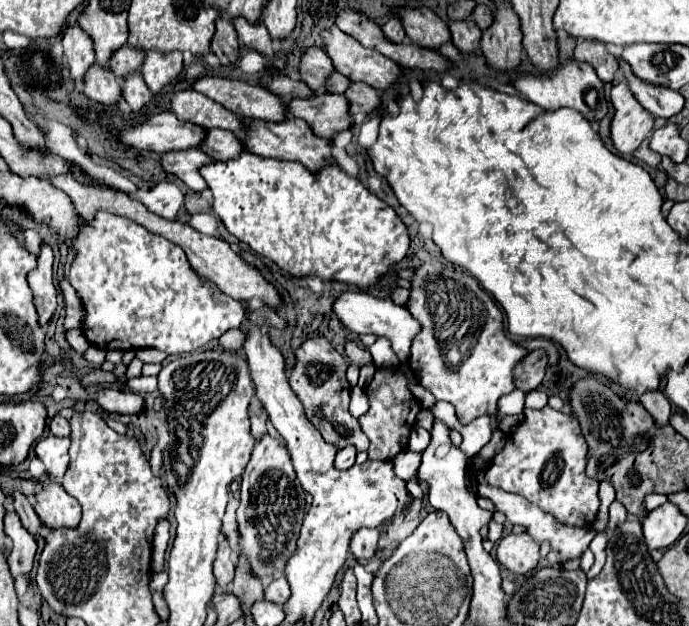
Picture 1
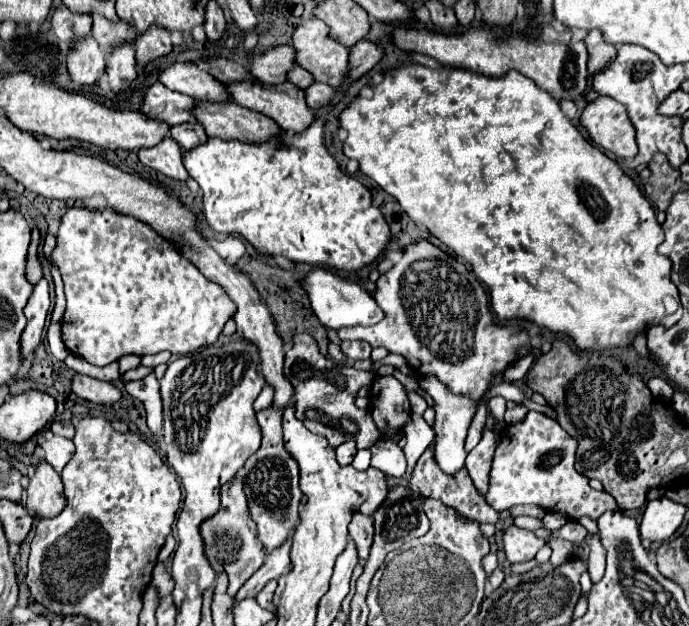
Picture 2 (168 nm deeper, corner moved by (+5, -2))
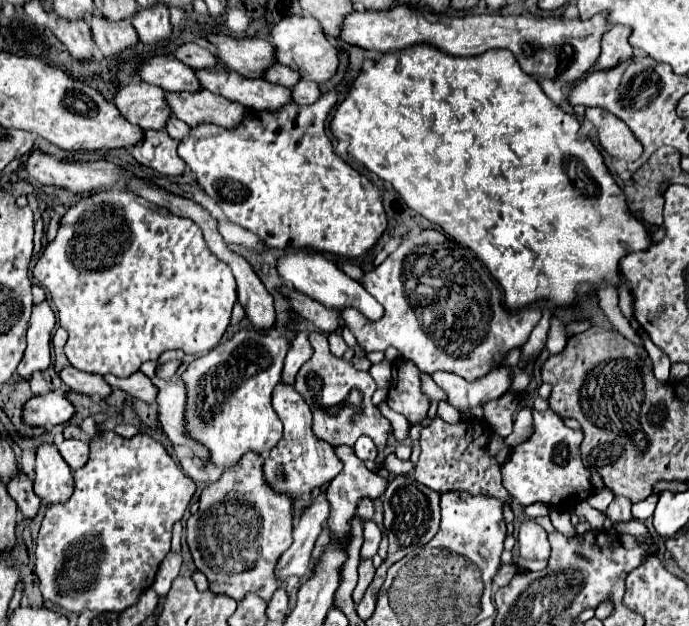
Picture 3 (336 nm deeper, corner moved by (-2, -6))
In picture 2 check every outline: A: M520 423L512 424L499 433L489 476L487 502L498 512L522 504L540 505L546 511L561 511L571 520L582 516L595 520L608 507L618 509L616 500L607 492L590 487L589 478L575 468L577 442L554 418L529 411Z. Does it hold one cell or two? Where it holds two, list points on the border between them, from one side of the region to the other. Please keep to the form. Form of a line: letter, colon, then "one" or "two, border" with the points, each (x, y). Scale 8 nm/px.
A: one

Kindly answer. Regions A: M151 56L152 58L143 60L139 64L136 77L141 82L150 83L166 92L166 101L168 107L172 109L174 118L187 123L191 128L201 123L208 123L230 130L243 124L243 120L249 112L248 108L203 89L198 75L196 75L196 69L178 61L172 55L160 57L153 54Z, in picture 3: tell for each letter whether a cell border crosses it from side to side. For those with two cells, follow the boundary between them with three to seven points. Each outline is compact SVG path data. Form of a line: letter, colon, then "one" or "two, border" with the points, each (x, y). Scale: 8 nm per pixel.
A: two, border (202, 88), (196, 91), (180, 90), (166, 93)

